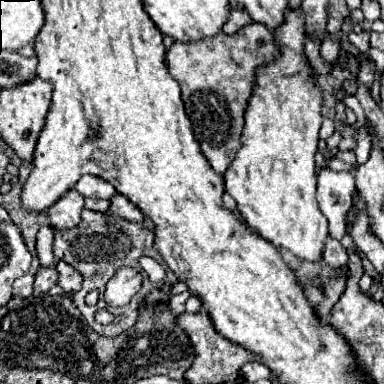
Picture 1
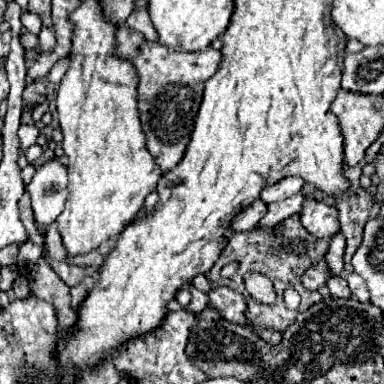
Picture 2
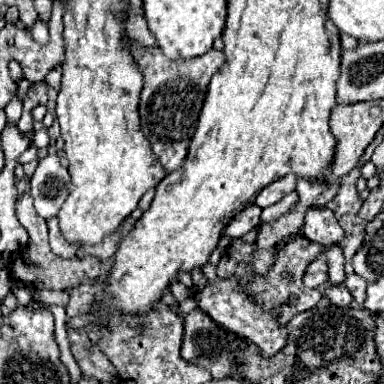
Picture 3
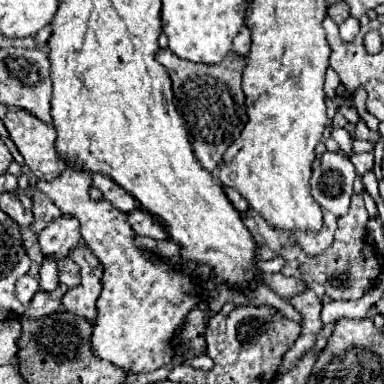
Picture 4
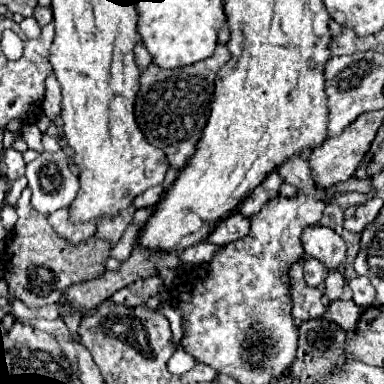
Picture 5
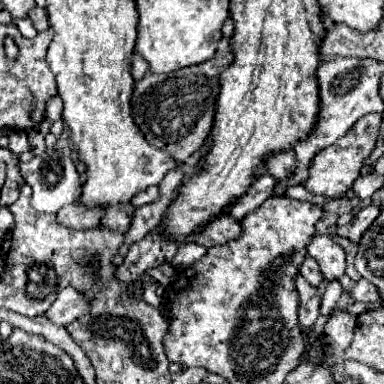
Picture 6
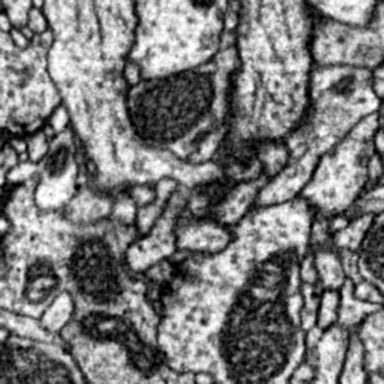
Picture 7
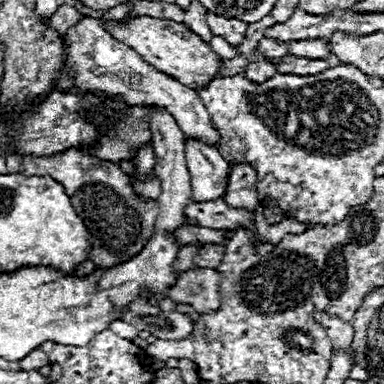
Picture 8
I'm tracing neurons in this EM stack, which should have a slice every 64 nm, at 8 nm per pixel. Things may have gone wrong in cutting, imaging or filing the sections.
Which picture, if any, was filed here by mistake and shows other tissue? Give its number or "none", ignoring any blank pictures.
none

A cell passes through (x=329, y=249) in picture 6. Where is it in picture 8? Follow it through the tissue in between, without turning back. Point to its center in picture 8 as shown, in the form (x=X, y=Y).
(x=274, y=49)

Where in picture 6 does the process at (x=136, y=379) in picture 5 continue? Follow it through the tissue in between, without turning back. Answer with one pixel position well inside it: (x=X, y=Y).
(x=124, y=336)

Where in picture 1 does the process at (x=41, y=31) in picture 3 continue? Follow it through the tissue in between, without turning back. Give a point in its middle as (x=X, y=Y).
(x=328, y=52)

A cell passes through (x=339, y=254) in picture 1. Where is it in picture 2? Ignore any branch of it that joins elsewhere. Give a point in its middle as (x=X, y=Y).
(x=55, y=251)

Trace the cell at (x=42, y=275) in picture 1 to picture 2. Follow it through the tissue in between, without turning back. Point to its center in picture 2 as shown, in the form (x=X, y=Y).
(x=339, y=288)

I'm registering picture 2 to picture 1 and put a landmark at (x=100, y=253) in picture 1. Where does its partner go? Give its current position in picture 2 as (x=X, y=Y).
(x=283, y=253)

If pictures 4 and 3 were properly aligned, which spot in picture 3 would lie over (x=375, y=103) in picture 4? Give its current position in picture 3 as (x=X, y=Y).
(x=8, y=103)

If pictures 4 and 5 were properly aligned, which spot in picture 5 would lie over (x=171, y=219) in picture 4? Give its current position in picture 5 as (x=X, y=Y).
(x=212, y=219)

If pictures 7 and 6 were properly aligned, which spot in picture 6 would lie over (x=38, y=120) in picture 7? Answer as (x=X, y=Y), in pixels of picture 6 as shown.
(x=38, y=120)

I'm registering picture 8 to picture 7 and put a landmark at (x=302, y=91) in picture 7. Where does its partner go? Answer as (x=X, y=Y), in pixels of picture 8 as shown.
(x=83, y=90)

